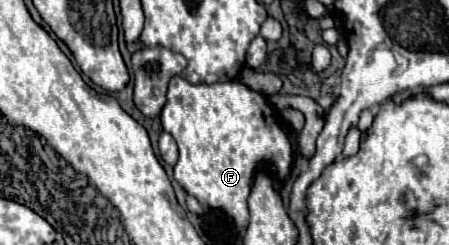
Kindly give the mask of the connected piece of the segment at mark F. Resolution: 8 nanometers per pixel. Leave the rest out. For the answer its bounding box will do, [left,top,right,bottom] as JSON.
[161,77,293,227]

